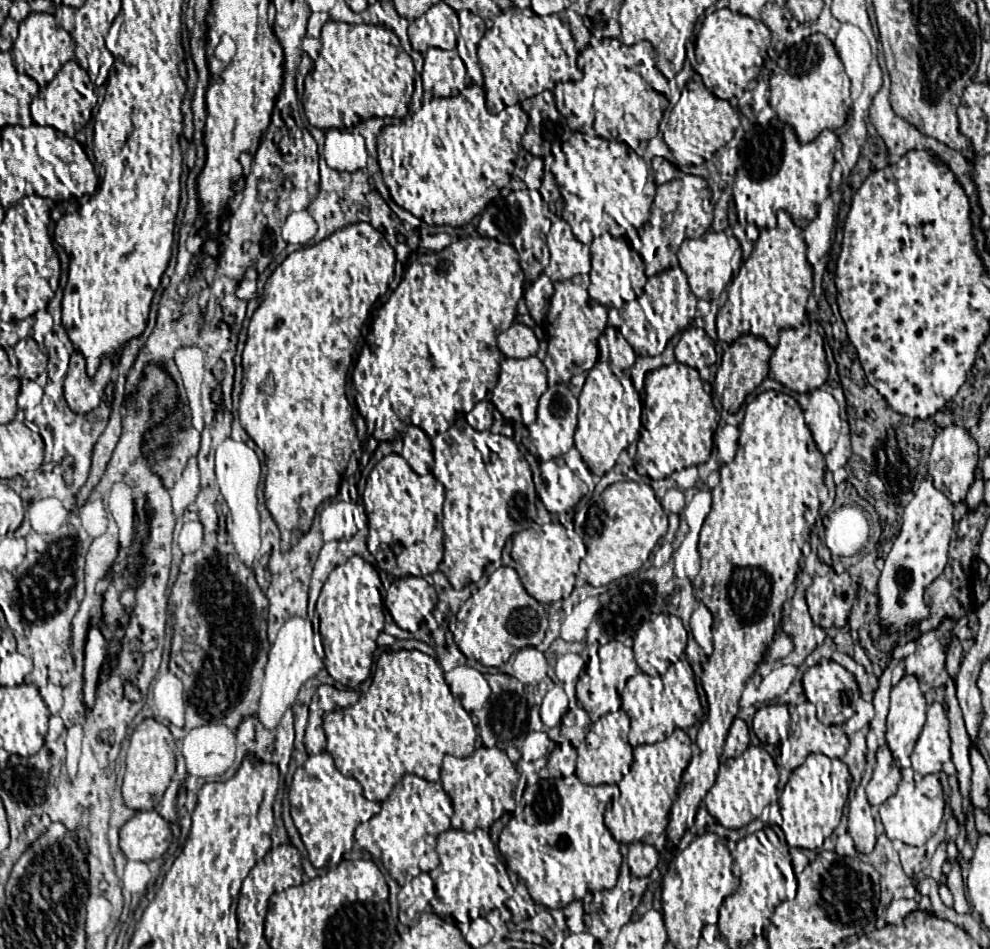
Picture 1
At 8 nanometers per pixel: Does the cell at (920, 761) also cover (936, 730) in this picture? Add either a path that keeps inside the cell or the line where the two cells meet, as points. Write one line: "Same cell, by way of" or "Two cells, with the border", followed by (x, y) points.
Same cell, by way of (924, 750)

